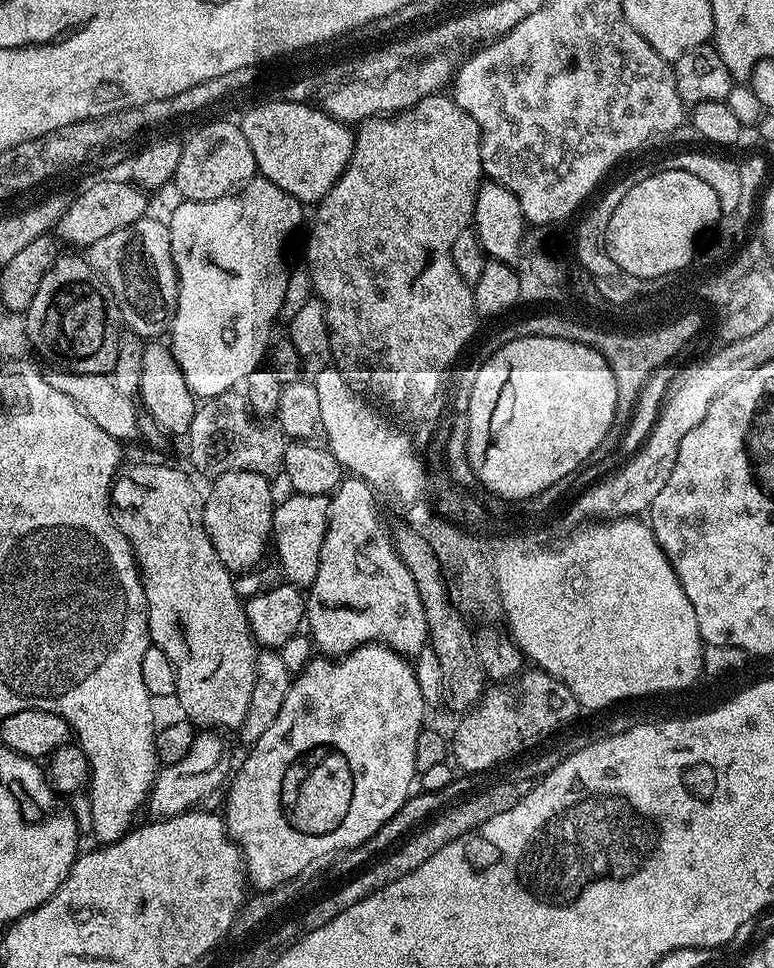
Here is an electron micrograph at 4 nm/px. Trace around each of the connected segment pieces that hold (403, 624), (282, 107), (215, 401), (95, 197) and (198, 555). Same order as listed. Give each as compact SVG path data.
M344 478L332 492L328 501L328 525L326 526L326 538L322 542L322 558L318 562L318 578L314 578L312 587L306 592L306 628L310 633L311 641L317 649L320 648L325 657L339 658L363 644L385 644L387 648L393 648L405 658L415 658L425 651L429 643L428 627L426 626L426 610L422 610L422 598L418 598L418 588L414 586L414 578L410 570L406 570L406 564L396 552L396 545L390 532L384 529L380 516L376 513L377 493L371 484L359 478Z
M274 98L254 105L238 120L246 142L250 142L250 150L254 150L257 173L309 206L319 202L338 182L352 157L354 139L349 125L335 120L323 107L312 106L308 102L299 104Z
M233 390L205 399L197 407L186 443L193 466L208 478L224 475L228 471L257 472L272 478L275 472L281 471L286 437L275 423L265 422L254 415L243 391Z
M125 180L94 181L76 201L73 199L69 203L56 223L55 235L65 245L77 244L80 247L77 249L87 250L91 244L98 242L98 238L106 238L106 234L114 234L114 230L122 230L122 226L145 219L148 202L150 206L149 197L135 183Z
M136 464L133 468L125 467L112 481L112 506L116 524L122 530L122 534L130 542L132 553L136 556L136 562L140 570L140 580L144 583L146 594L146 606L148 607L148 634L151 643L170 658L170 662L176 671L176 695L175 703L180 703L180 708L185 717L191 720L193 725L200 730L224 730L220 728L239 729L246 718L246 710L250 710L250 694L254 694L254 678L256 677L256 653L258 645L252 637L250 626L246 622L246 614L242 603L242 596L236 593L236 584L233 573L220 561L210 538L207 536L206 526L203 524L204 501L202 492L196 489L196 484L180 468L171 468L168 464Z

